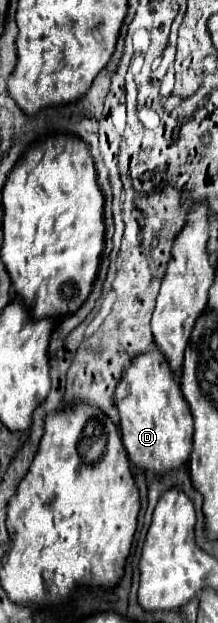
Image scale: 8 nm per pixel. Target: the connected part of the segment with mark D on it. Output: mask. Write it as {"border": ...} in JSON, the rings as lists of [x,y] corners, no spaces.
{"border":[[[159,349],[141,353],[131,361],[115,389],[115,407],[119,411],[119,431],[129,461],[141,469],[167,473],[179,469],[191,453],[193,417],[183,401],[179,383]]]}

